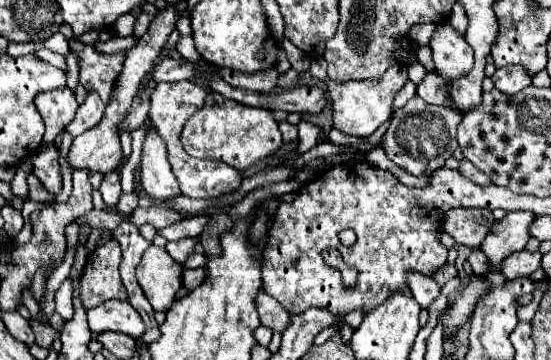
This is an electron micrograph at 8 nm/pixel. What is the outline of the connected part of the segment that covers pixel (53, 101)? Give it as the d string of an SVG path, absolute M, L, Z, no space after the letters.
M58 87L52 91L42 91L34 99L38 113L44 119L46 133L44 133L44 143L52 145L56 135L74 119L78 103L74 99L74 91L68 87Z

